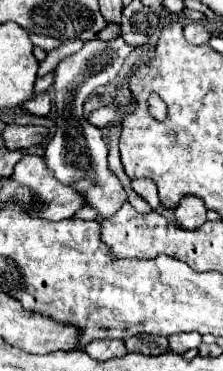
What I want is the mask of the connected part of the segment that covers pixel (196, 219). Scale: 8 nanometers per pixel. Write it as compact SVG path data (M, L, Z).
M182 198L176 212L176 222L184 228L184 230L196 230L200 228L200 224L204 224L206 218L206 206L204 202L200 202L200 198Z

